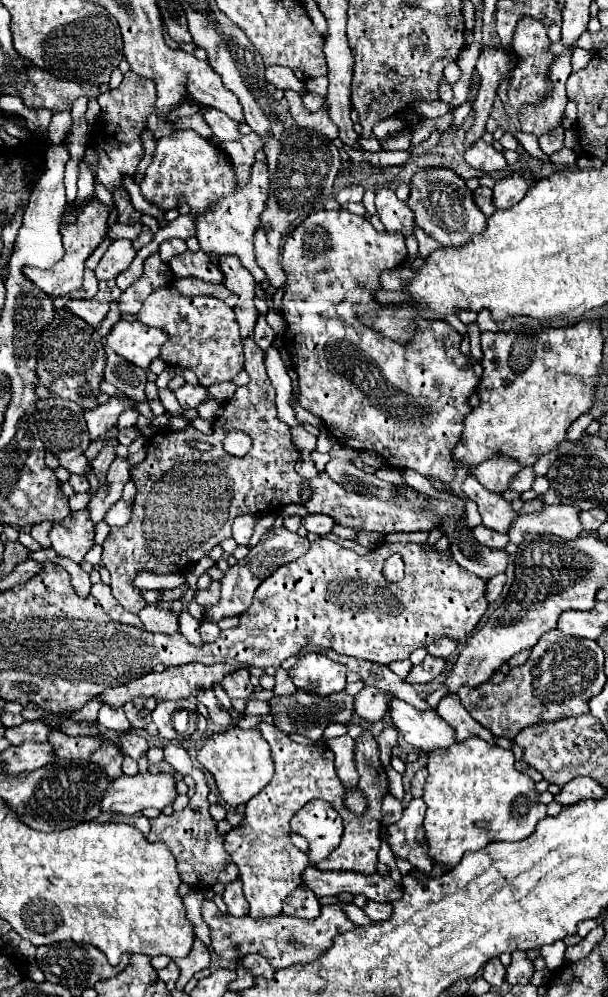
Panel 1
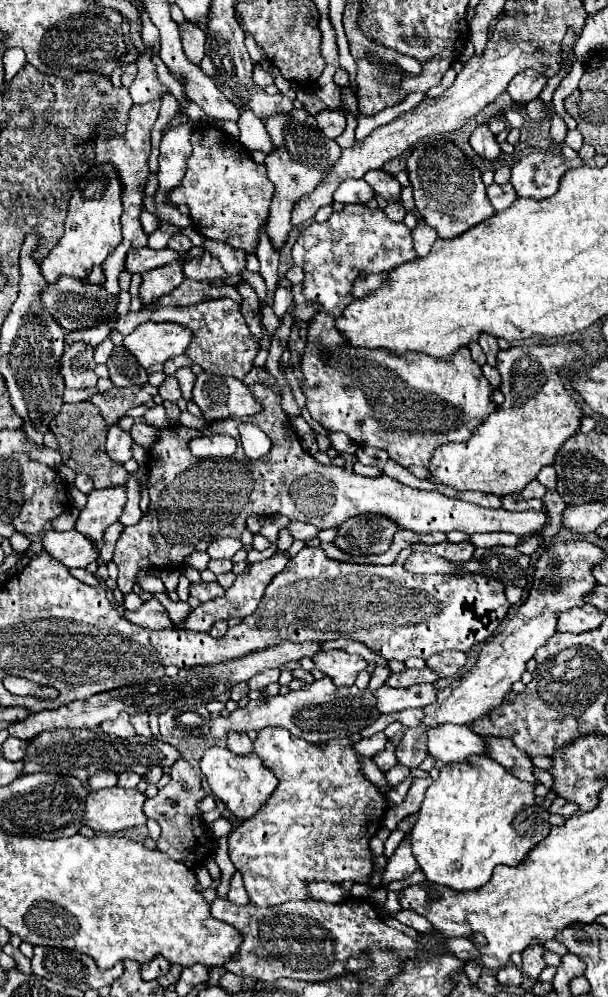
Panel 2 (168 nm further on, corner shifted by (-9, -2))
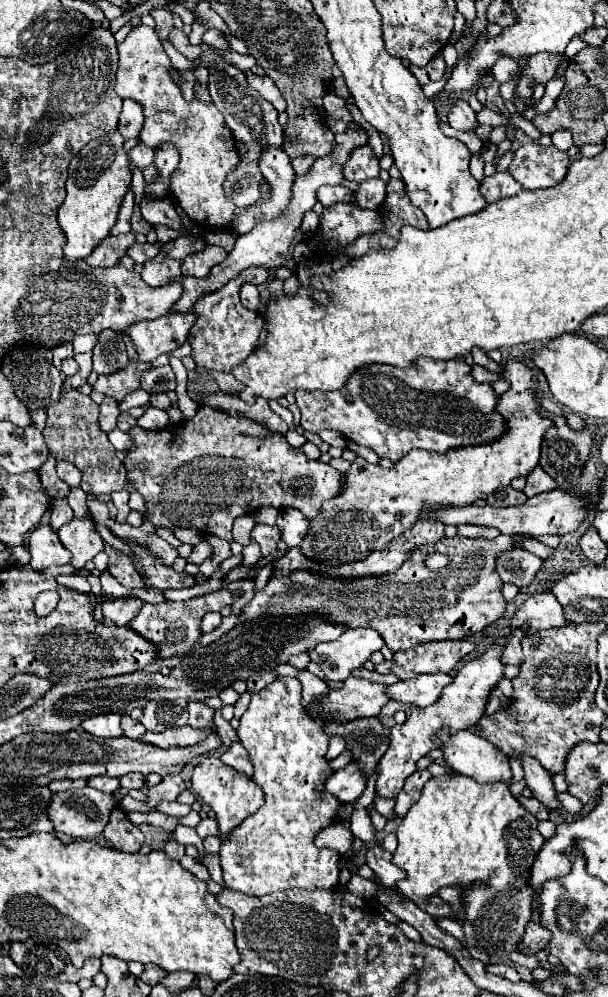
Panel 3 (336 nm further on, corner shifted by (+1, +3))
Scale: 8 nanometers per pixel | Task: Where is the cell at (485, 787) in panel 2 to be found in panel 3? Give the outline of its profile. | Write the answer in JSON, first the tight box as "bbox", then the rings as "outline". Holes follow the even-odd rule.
{"bbox":[391,775,545,963],"outline":[[[445,775],[441,777],[441,781],[439,777],[431,777],[421,791],[421,799],[401,819],[397,839],[399,845],[391,861],[407,873],[405,879],[397,881],[397,889],[405,897],[427,911],[433,919],[459,921],[465,933],[465,947],[483,949],[495,963],[507,963],[509,953],[513,951],[521,953],[519,943],[533,911],[533,887],[529,887],[529,867],[533,867],[533,861],[537,859],[545,839],[537,831],[535,815],[529,815],[529,811],[519,805],[509,787],[505,787],[503,783],[479,785],[465,775]],[[445,885],[459,885],[463,889],[463,919],[457,919],[451,905],[435,894]]]}

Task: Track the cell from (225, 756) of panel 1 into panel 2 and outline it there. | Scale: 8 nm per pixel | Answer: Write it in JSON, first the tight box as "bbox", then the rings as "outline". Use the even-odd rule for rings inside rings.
{"bbox":[201,746,277,818],"outline":[[[211,746],[205,756],[201,758],[201,772],[205,774],[213,794],[225,802],[225,806],[237,816],[237,818],[251,818],[271,796],[271,792],[277,786],[275,774],[271,774],[269,768],[265,768],[263,762],[259,762],[259,756],[251,752],[251,756],[235,756],[231,750],[221,746]]]}

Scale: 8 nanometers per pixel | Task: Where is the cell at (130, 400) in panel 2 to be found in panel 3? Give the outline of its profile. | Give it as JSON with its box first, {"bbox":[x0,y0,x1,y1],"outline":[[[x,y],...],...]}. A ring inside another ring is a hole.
{"bbox":[93,361,151,403],"outline":[[[129,361],[129,367],[113,373],[113,375],[99,375],[97,383],[93,385],[93,391],[103,393],[103,395],[111,395],[113,399],[117,399],[121,403],[127,393],[139,389],[141,373],[147,371],[149,367],[151,367],[151,363]]]}

